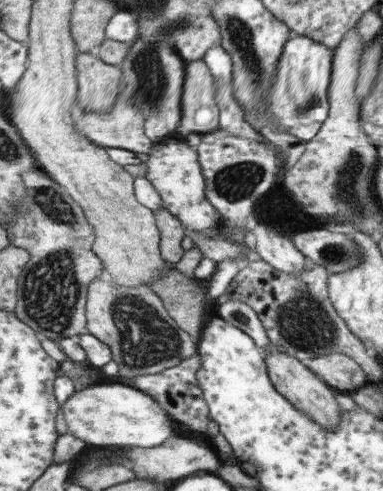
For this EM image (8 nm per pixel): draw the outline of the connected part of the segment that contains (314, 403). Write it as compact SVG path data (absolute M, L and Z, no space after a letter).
M273 347L268 353L265 353L263 358L271 383L278 390L278 393L282 394L296 410L306 413L312 421L316 421L316 425L328 429L328 433L332 429L336 429L336 425L339 424L340 409L338 409L338 403L334 401L334 391L326 385L326 382L318 374L314 374L306 365L298 363L296 357Z

